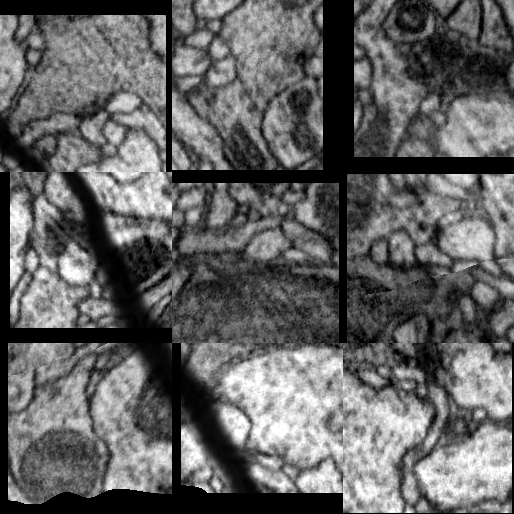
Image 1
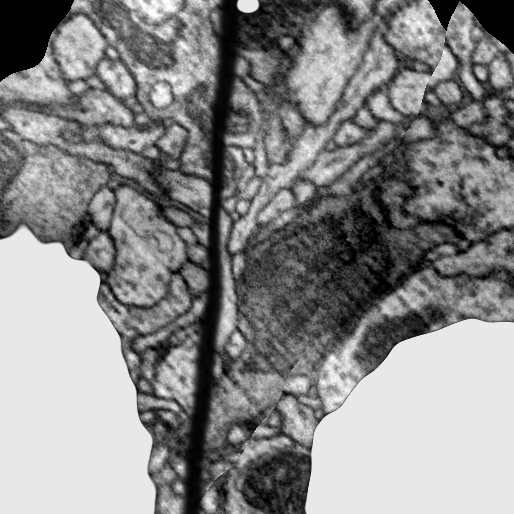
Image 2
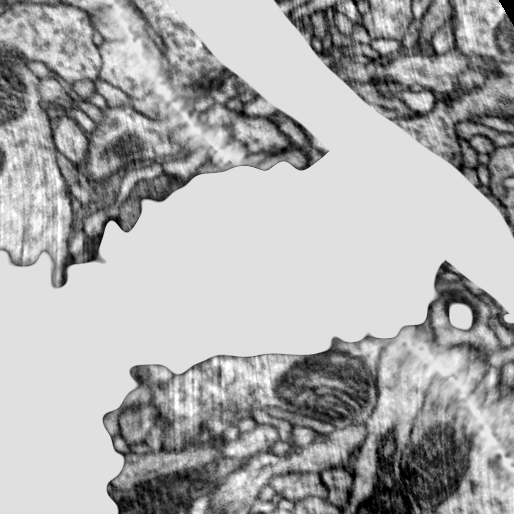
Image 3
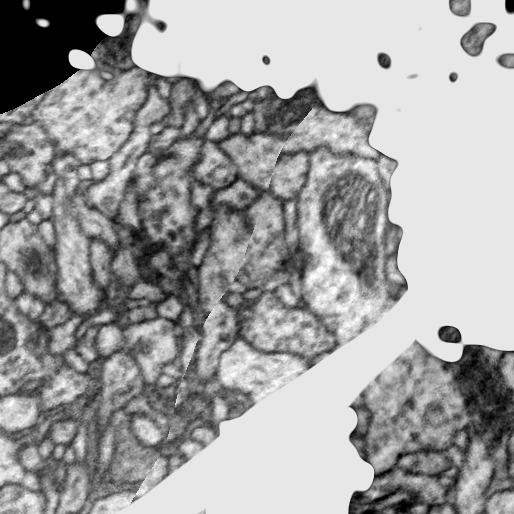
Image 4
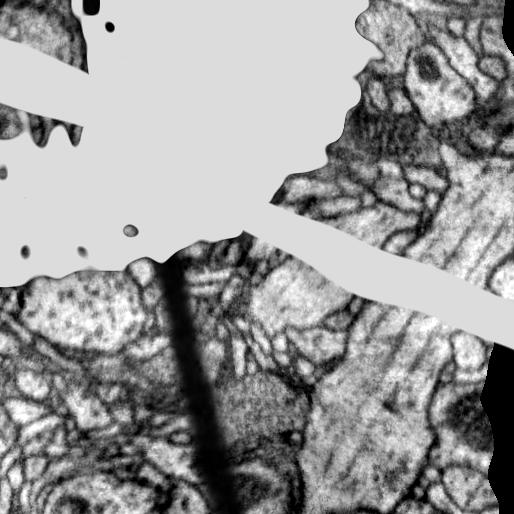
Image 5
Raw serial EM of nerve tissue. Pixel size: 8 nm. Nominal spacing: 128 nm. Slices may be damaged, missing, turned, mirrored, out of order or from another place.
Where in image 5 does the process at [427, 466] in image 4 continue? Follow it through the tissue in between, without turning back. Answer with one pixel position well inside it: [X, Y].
[323, 208]

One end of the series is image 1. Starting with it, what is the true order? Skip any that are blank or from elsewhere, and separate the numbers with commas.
1, 2, 5, 3, 4

